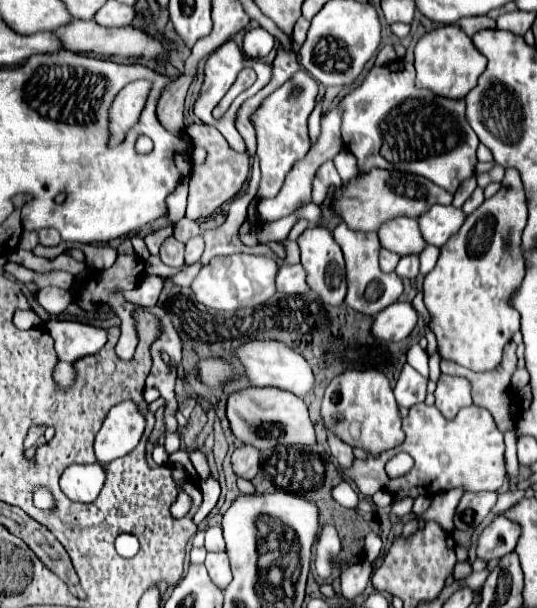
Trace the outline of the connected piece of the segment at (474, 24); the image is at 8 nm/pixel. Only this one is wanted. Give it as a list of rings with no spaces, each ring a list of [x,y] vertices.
[[[474,16],[474,18],[462,18],[460,22],[458,22],[462,28],[464,28],[464,32],[468,34],[468,36],[472,36],[472,34],[476,34],[476,32],[480,32],[482,28],[496,28],[496,22],[492,20],[492,18],[488,18],[488,16]]]

